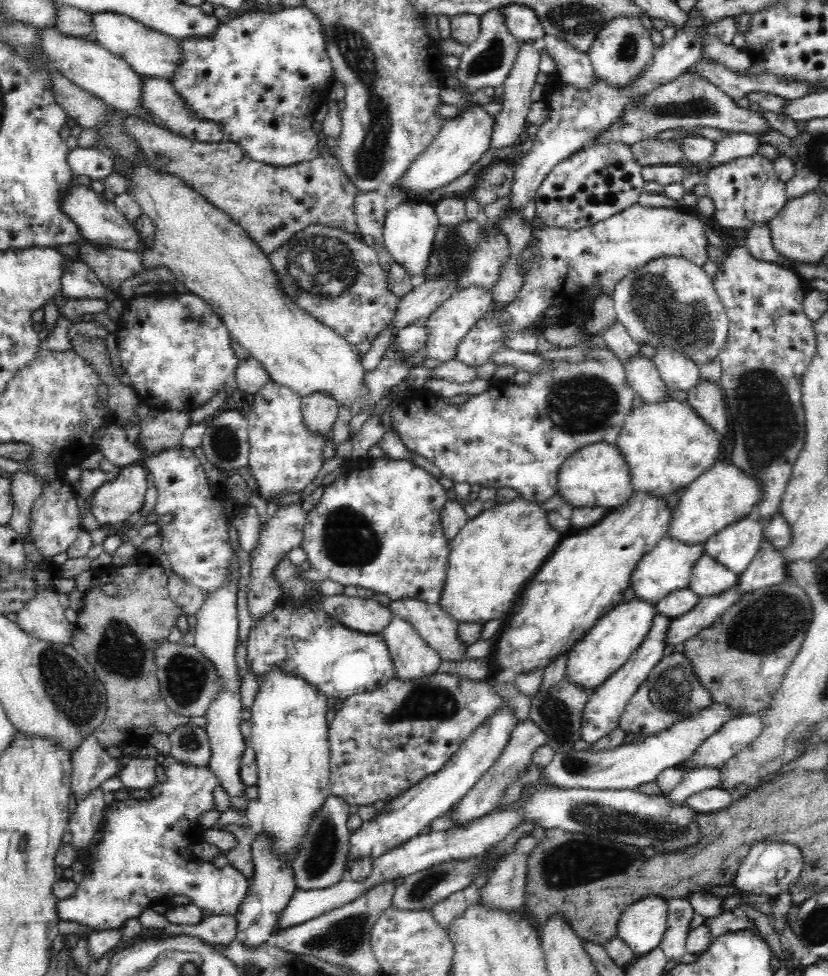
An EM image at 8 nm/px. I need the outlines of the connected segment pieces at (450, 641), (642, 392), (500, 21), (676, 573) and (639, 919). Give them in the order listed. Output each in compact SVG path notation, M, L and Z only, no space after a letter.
M404 596L404 599L392 600L388 607L394 615L410 623L422 640L437 650L442 660L457 662L464 658L462 654L467 646L456 635L458 624L438 603Z
M643 355L630 356L624 364L627 381L644 403L661 403L672 399L653 361Z
M512 5L498 6L482 16L479 16L480 29L479 36L472 45L468 45L464 54L459 58L460 68L456 72L456 78L468 88L468 90L478 90L484 86L500 86L504 84L506 77L510 74L519 53L519 40L516 39L504 21L503 10Z
M668 534L664 536L650 552L640 558L634 567L629 586L634 591L635 598L656 605L659 600L668 596L670 592L689 588L691 568L704 550L705 545L686 544L672 539Z
M644 896L631 904L618 921L618 936L633 954L644 956L661 944L668 930L668 903L661 896Z

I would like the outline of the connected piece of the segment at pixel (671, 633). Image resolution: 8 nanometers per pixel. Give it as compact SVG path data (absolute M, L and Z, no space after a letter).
M740 575L735 586L716 596L702 596L698 598L692 610L678 616L670 623L666 645L682 644L684 641L696 636L701 630L708 628L719 616L732 606L740 594Z

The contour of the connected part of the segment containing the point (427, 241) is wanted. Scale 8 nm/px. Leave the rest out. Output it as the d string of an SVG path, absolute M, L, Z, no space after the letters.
M404 202L392 212L385 214L386 224L384 224L384 240L386 240L386 250L392 255L396 263L402 265L412 278L415 285L419 285L426 280L425 270L427 269L429 254L436 240L436 231L439 220L436 216L434 205L416 204L416 202Z

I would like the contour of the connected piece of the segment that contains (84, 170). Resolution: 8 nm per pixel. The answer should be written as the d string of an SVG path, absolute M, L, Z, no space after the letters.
M76 147L68 153L67 161L78 180L103 181L115 172L112 157L104 155L96 147Z

